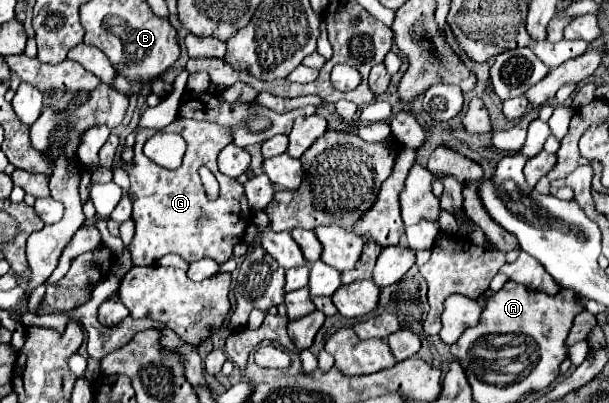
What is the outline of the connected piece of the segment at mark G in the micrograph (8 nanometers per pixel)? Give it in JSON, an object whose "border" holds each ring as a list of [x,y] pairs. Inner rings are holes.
{"border":[[[177,118],[165,130],[179,132],[187,142],[187,152],[183,164],[177,170],[167,170],[143,154],[143,144],[155,134],[155,130],[139,130],[135,140],[135,158],[133,164],[125,164],[125,170],[131,178],[131,200],[133,200],[133,222],[135,236],[131,240],[131,262],[135,266],[153,264],[157,258],[175,252],[187,262],[199,258],[211,258],[217,264],[223,264],[233,254],[233,244],[243,240],[247,218],[251,210],[247,206],[243,186],[217,170],[219,152],[231,144],[233,136],[229,128],[207,120],[187,120]],[[199,166],[207,166],[219,180],[221,194],[215,202],[207,200],[201,178],[197,174]]]}

